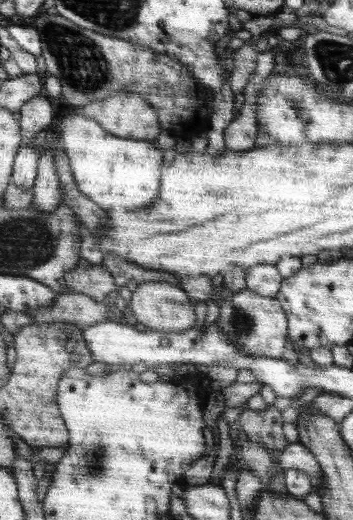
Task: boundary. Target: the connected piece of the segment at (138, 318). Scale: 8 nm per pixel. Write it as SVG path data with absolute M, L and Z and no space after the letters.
M141 283L129 303L132 320L150 330L184 332L196 323L194 307L180 287L170 283Z

